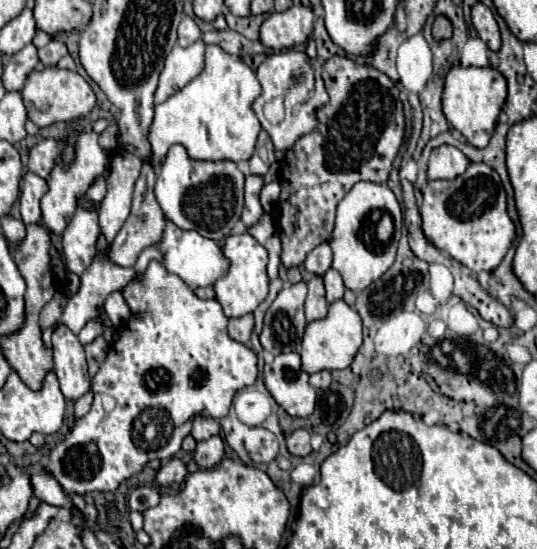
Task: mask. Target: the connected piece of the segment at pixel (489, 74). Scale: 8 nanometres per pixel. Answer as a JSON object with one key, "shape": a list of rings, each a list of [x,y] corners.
{"shape":[[[453,66],[445,76],[443,112],[449,124],[457,128],[469,144],[477,148],[485,148],[489,144],[505,100],[507,100],[507,80],[495,68]]]}

